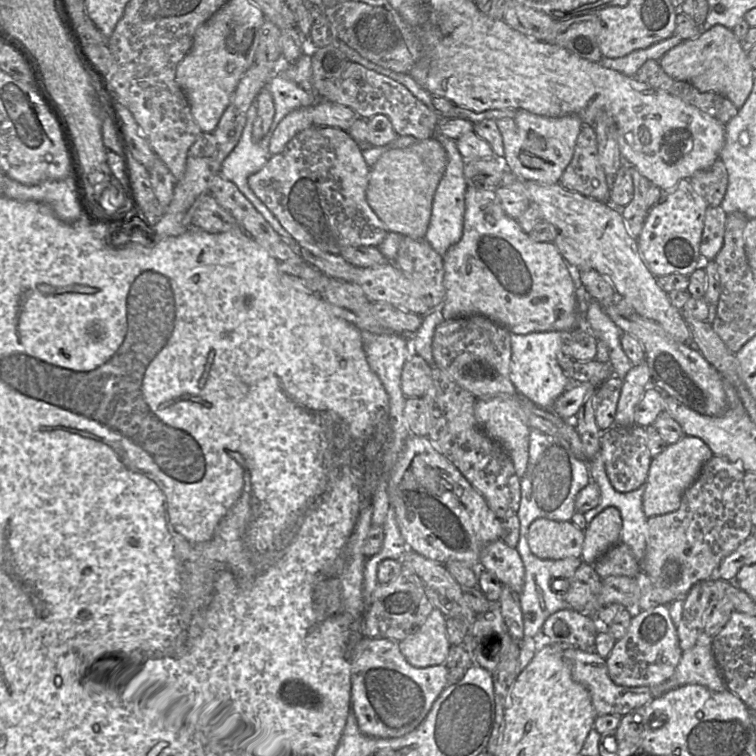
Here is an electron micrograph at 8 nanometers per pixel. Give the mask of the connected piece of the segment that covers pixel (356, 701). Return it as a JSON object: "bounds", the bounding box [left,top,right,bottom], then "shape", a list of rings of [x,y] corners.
{"bounds":[351,637,449,738],"shape":[[[363,637],[355,648],[351,672],[351,712],[360,731],[372,738],[398,738],[415,730],[448,686],[449,669],[445,664],[416,668],[406,661],[398,643]]]}

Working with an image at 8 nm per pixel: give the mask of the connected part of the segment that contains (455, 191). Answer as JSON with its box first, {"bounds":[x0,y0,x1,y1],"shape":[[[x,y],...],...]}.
{"bounds":[424,132,467,257],"shape":[[[438,132],[434,137],[444,147],[447,155],[445,172],[437,186],[432,202],[432,212],[424,239],[442,257],[447,250],[456,244],[463,233],[463,218],[465,213],[465,193],[467,184],[464,179],[465,160],[459,153],[455,140]]]}

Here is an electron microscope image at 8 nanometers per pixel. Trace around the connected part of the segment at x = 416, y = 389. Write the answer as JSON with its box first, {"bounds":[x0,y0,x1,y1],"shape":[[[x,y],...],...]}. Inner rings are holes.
{"bounds":[401,353,432,398],"shape":[[[412,353],[401,374],[401,389],[406,398],[421,398],[432,383],[432,366],[421,356]]]}

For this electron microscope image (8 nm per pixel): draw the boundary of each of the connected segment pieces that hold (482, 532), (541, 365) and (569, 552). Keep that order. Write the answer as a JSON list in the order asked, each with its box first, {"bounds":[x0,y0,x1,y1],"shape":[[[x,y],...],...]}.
[{"bounds":[388,434,501,569],"shape":[[[411,434],[407,438],[390,472],[388,497],[407,548],[430,560],[441,564],[460,561],[479,569],[482,548],[501,539],[501,520],[489,508],[481,493],[439,452],[428,437]]]},{"bounds":[510,331,571,409],"shape":[[[546,331],[511,334],[510,379],[520,394],[544,409],[552,409],[556,399],[571,385],[570,378],[557,361],[557,353],[571,333]]]},{"bounds":[528,518,584,559],"shape":[[[537,518],[529,526],[528,545],[540,559],[564,559],[581,557],[584,530],[571,521],[554,521]]]}]

